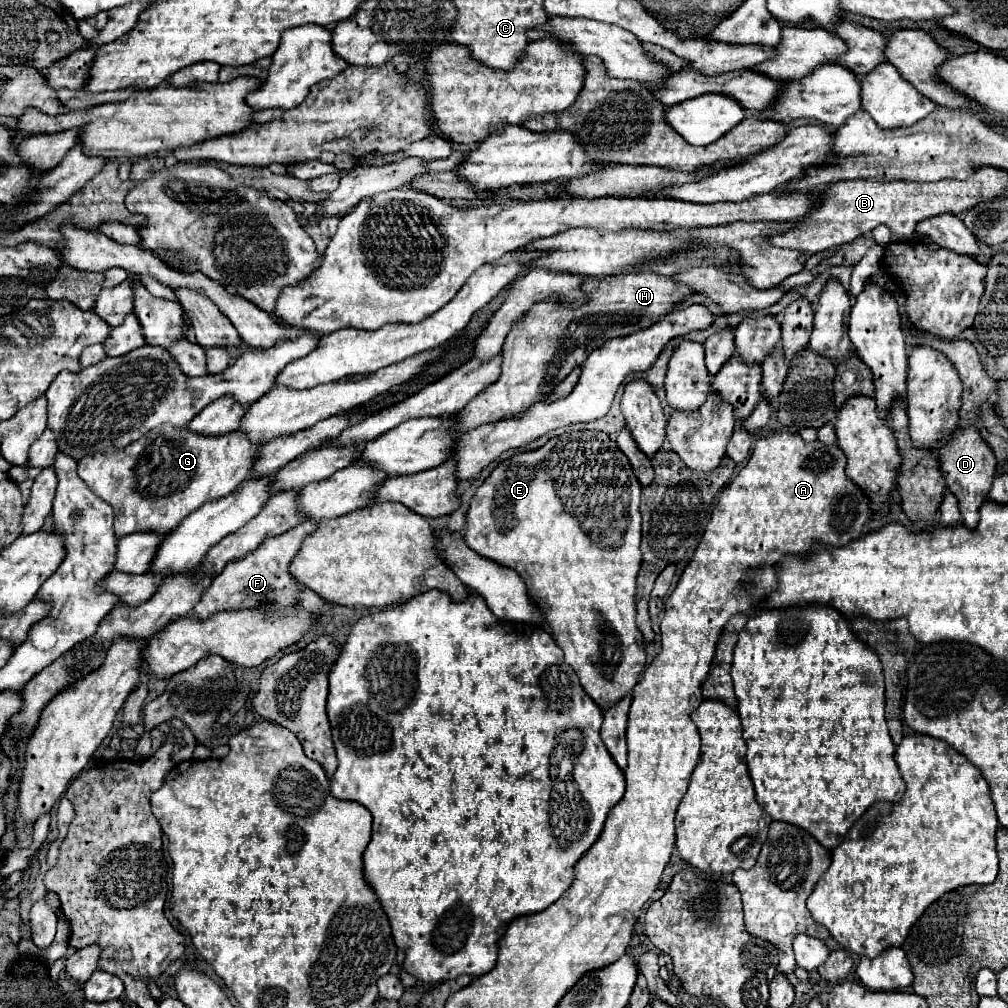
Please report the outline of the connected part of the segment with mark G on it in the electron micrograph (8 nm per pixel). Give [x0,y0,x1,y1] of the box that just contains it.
[79,426,257,538]

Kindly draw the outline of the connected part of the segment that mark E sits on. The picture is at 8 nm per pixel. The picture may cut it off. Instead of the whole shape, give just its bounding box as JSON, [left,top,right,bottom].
[463,430,645,710]

